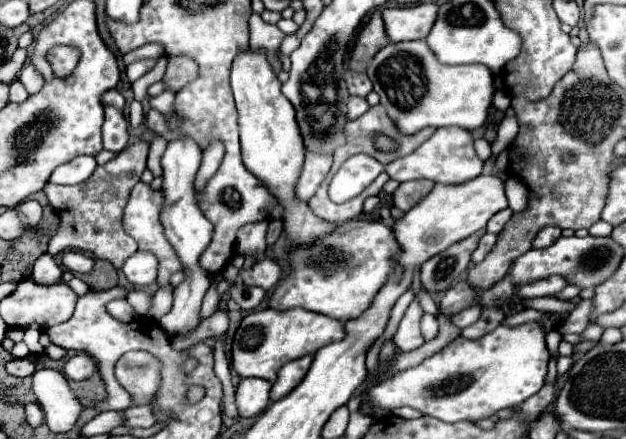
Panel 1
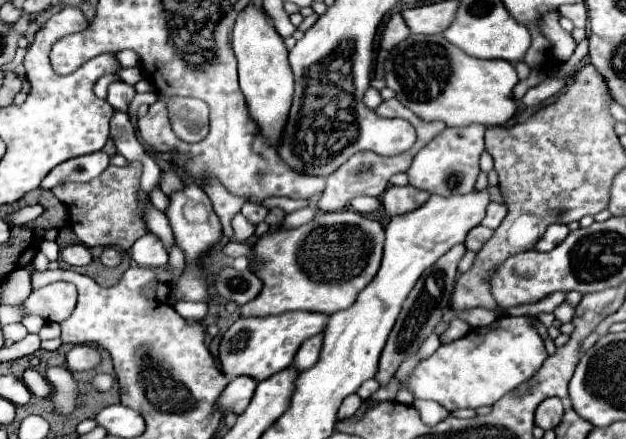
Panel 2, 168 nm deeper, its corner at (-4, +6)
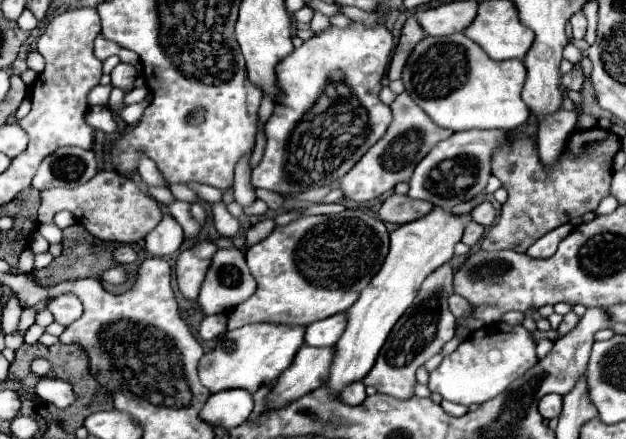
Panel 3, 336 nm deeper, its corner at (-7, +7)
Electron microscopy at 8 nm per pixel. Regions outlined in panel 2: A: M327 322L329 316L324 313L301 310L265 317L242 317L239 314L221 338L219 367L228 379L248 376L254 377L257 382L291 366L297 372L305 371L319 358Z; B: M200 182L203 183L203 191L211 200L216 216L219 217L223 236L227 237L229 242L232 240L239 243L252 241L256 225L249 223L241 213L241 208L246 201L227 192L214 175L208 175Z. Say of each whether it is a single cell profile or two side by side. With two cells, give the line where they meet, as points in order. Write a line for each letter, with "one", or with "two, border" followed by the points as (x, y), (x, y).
A: two, border (321, 334), (310, 336), (296, 350), (291, 362), (292, 365)
B: two, border (240, 210), (230, 221), (234, 239)

